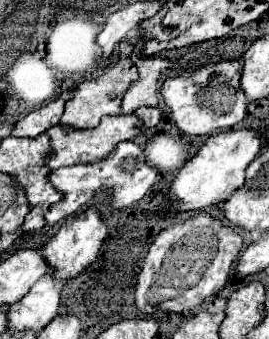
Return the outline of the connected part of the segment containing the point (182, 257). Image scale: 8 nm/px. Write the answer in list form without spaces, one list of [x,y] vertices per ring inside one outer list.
[[[197,213],[187,221],[169,225],[155,237],[137,277],[137,311],[147,317],[187,313],[199,307],[205,299],[219,295],[229,281],[231,265],[239,255],[241,245],[243,237],[231,225],[223,225],[207,213]]]

